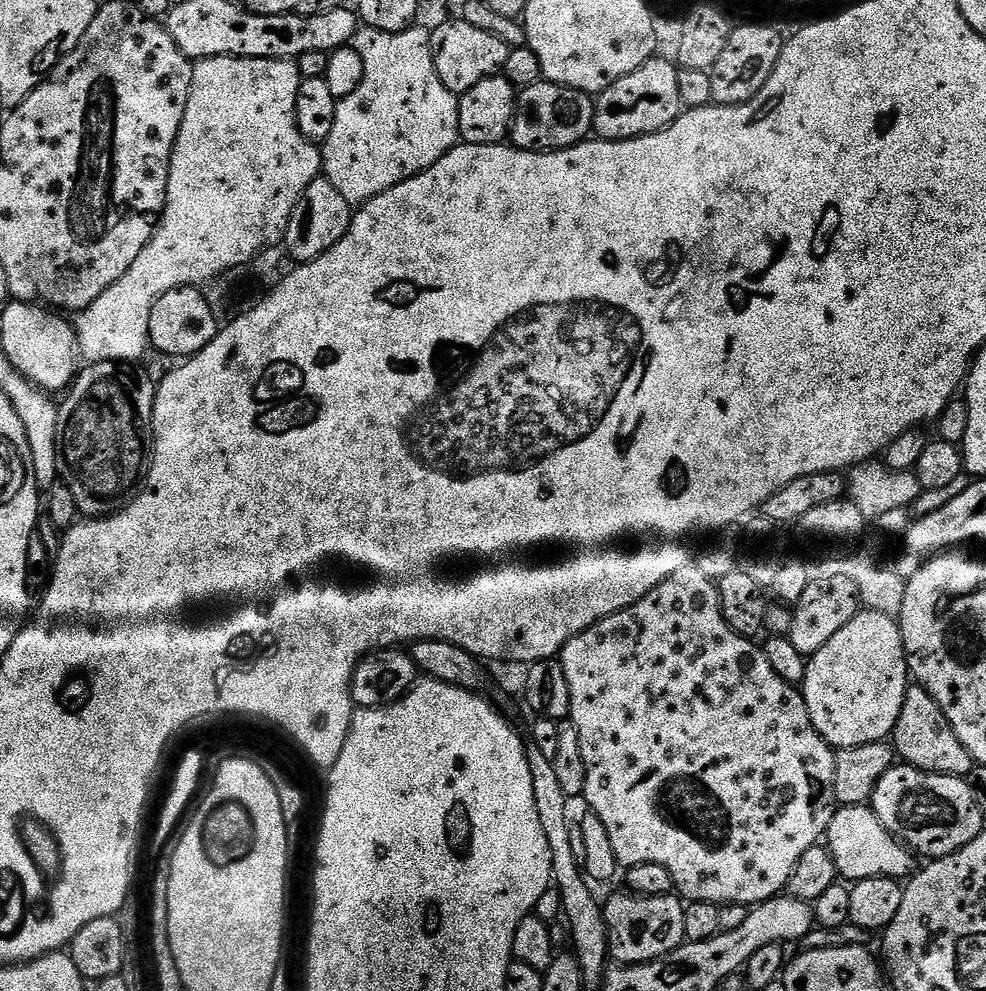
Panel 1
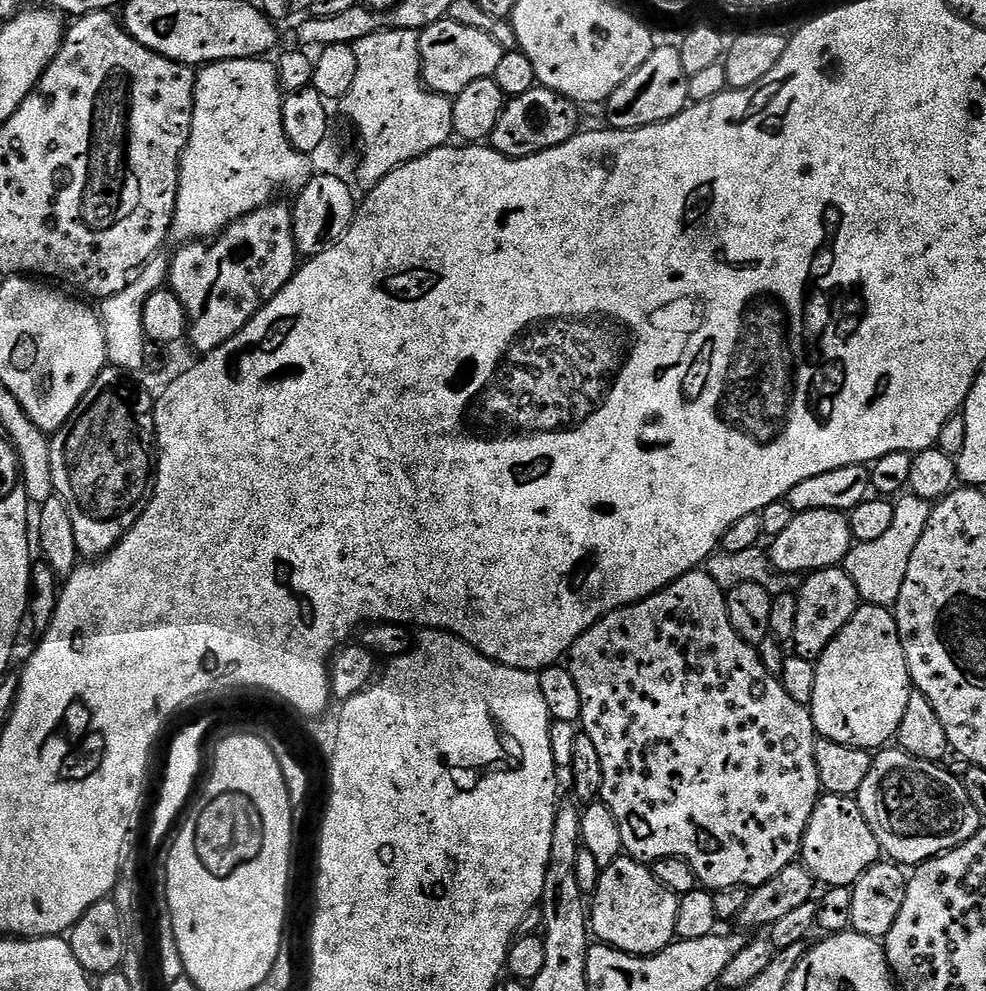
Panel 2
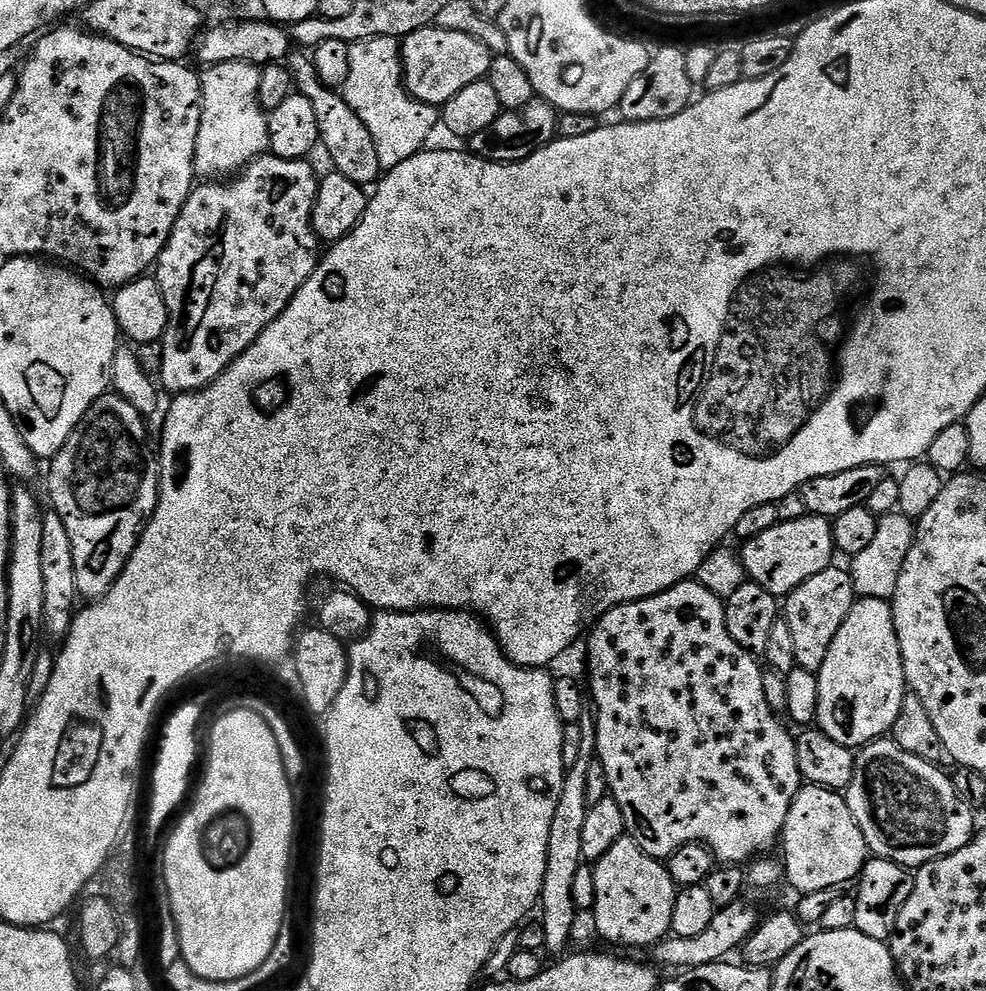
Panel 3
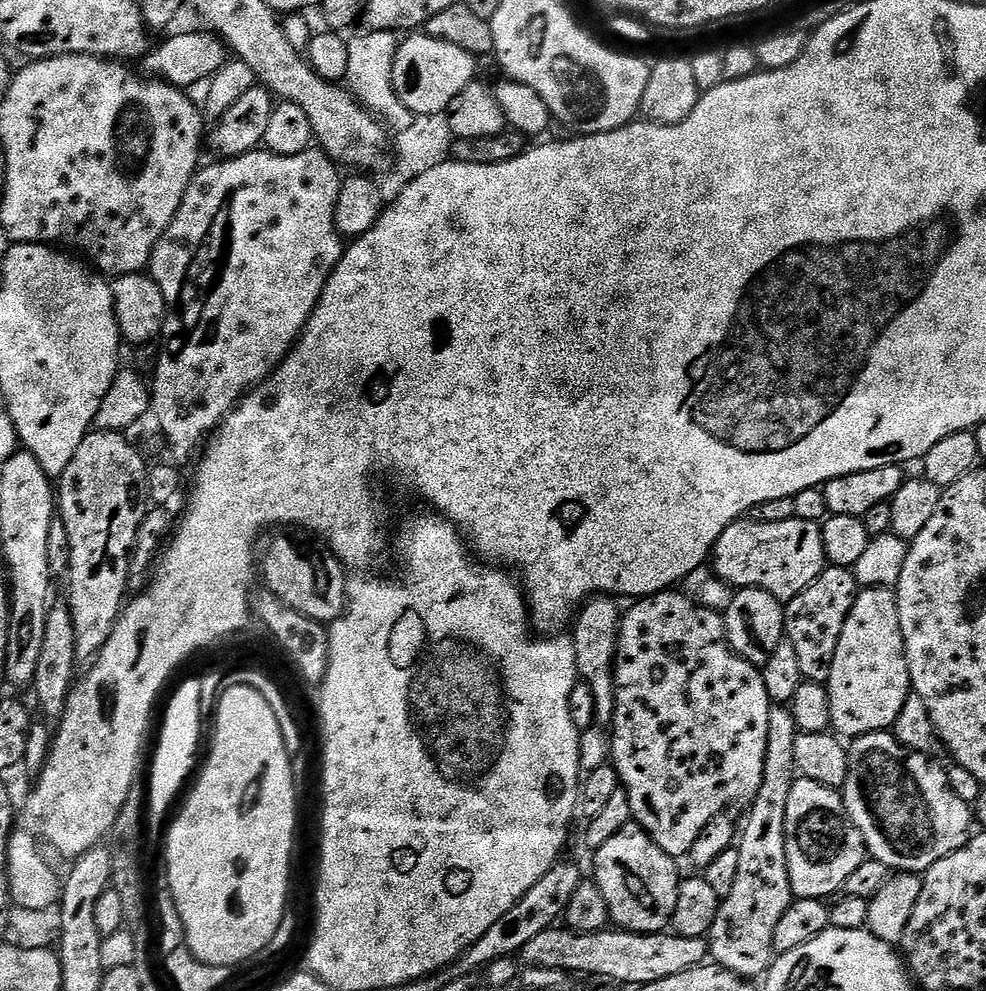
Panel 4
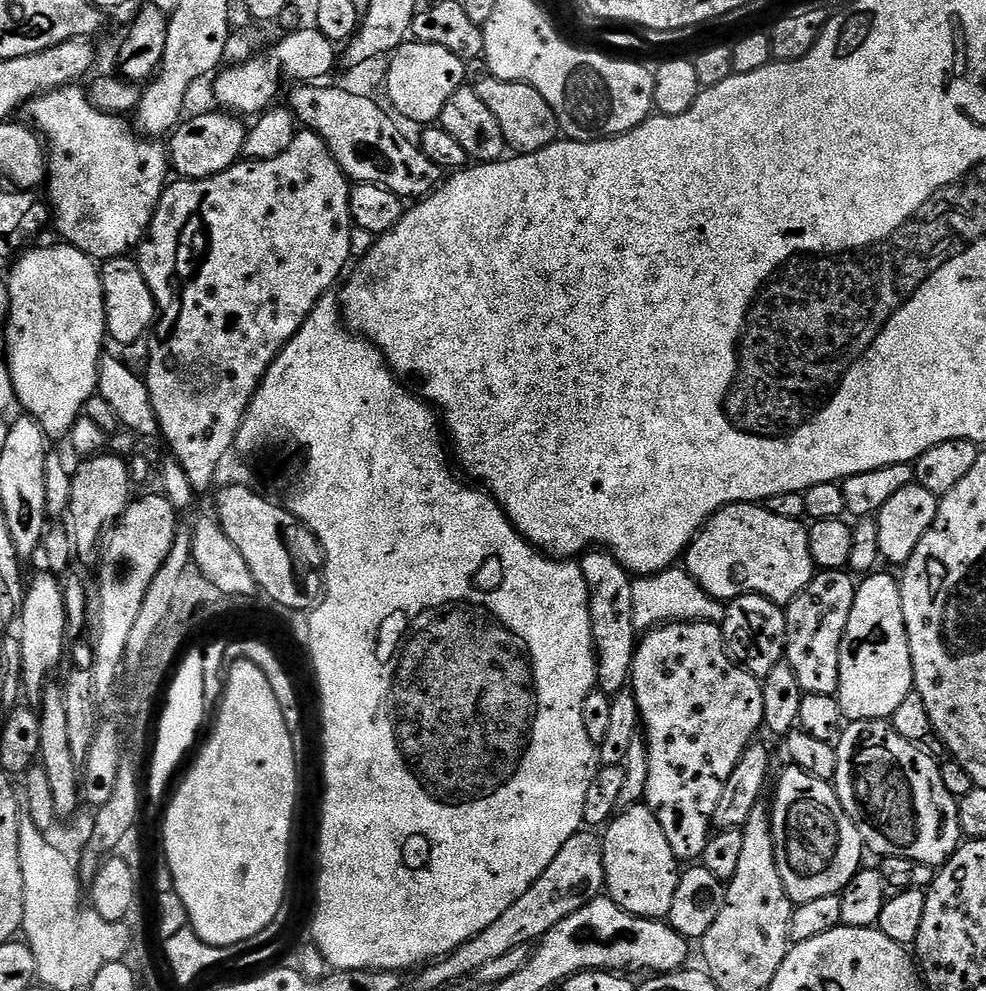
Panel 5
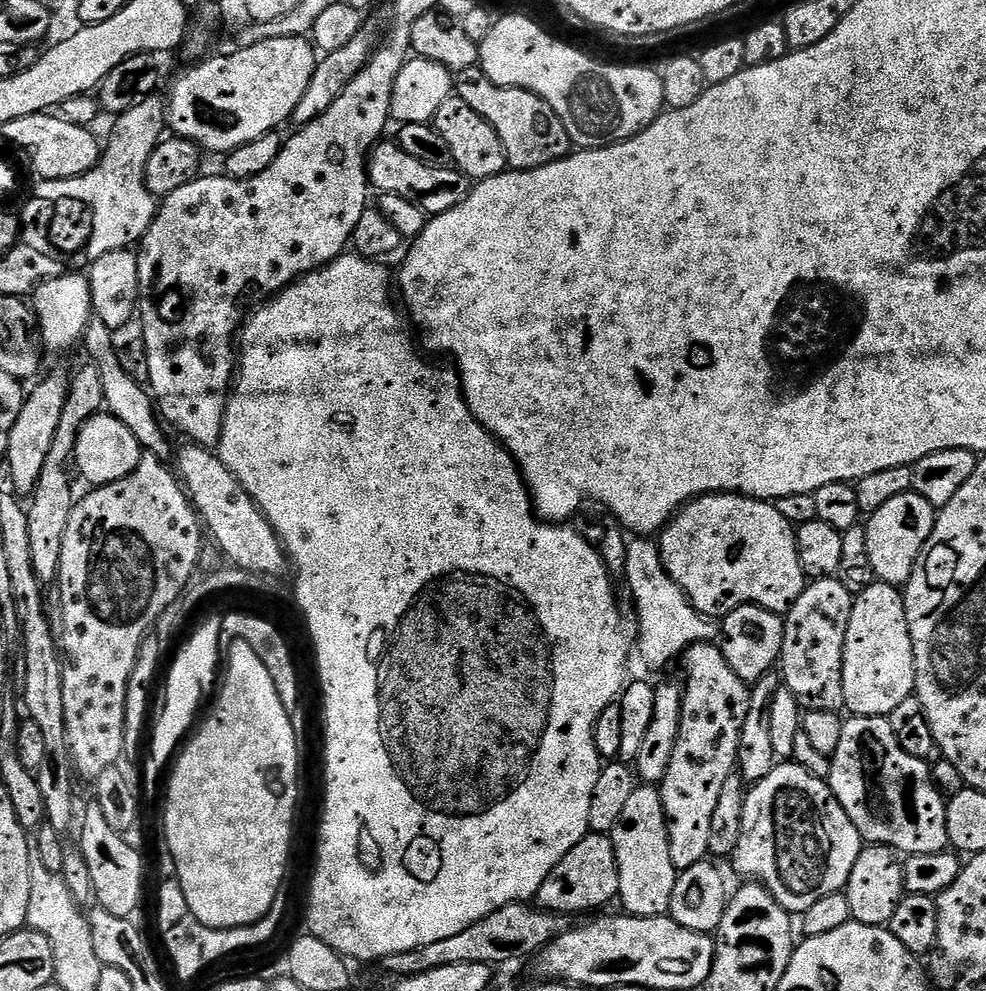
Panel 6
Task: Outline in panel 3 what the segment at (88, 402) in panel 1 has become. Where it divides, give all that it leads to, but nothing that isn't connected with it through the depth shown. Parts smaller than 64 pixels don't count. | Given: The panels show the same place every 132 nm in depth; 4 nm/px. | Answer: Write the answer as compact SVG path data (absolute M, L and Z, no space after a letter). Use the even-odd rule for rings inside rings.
M105 394L86 410L66 446L62 446L59 454L50 460L48 496L52 499L51 507L61 516L70 536L77 590L88 602L102 599L114 586L160 500L160 461L157 453L144 445L148 440L148 428L144 424L147 424L146 417L126 398L119 394Z

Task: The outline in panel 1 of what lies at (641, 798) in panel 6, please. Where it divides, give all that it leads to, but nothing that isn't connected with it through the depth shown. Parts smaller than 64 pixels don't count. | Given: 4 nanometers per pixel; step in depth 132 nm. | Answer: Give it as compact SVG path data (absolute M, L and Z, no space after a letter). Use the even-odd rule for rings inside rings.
M627 895L612 896L602 904L604 921L608 927L608 951L617 965L651 964L653 960L670 955L675 948L685 943L682 930L684 904L675 895Z

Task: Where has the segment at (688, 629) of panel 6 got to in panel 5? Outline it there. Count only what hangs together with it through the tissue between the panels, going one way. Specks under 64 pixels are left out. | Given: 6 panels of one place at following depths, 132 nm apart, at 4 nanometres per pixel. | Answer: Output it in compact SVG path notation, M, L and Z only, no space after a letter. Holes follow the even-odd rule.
M680 566L667 568L654 575L633 579L633 621L638 632L651 631L661 623L675 623L678 620L706 621L721 625L725 620L727 605L723 600L716 600L706 594L696 580Z

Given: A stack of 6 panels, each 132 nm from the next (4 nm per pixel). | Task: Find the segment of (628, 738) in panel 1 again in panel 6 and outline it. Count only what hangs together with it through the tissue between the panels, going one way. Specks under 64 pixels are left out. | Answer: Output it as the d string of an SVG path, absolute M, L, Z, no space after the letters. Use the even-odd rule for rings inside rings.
M715 643L690 645L682 661L684 697L678 738L666 778L658 785L668 819L670 858L678 870L694 866L709 855L710 821L714 819L722 785L737 771L742 726L746 726L752 697L749 685L730 670L730 662Z

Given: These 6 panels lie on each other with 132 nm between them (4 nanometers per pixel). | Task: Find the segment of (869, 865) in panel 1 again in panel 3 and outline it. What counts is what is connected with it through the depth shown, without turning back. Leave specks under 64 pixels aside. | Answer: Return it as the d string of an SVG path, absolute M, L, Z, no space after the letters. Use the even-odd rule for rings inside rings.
M813 784L801 787L794 798L782 833L782 848L783 844L784 875L796 894L843 889L844 884L851 885L859 877L870 859L868 843L854 814L850 814L847 799L839 792Z

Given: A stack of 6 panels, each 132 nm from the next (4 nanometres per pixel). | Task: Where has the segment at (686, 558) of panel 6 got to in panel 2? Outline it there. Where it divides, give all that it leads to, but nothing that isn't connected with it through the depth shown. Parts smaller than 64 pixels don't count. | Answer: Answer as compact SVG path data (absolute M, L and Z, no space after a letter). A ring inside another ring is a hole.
M810 510L793 515L790 526L771 541L772 566L781 574L808 574L818 568L834 568L843 565L848 551L854 546L850 522L843 512L834 510Z

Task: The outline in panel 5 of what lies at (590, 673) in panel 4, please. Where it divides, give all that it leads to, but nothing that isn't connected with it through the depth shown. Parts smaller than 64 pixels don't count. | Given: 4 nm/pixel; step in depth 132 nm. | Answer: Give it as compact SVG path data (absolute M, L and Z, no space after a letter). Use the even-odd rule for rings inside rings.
M589 550L578 560L590 598L590 626L596 647L596 683L599 691L620 694L629 687L636 657L638 631L633 621L633 577L610 553Z

